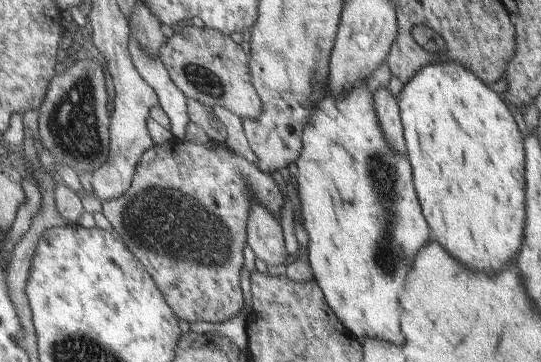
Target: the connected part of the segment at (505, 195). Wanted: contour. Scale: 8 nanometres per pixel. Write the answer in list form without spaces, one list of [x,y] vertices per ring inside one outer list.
[[[447,62],[446,64],[429,64],[420,68],[403,86],[398,97],[398,114],[403,125],[403,139],[407,147],[407,157],[413,167],[413,187],[417,187],[417,199],[421,199],[421,211],[425,211],[425,221],[429,223],[429,231],[445,251],[453,255],[457,263],[461,263],[465,269],[473,273],[483,273],[485,277],[491,277],[493,271],[505,269],[513,257],[517,255],[517,249],[523,239],[523,221],[525,221],[525,205],[523,205],[523,148],[521,147],[521,134],[517,131],[517,125],[503,105],[499,97],[495,97],[493,91],[489,91],[486,85],[472,72],[467,71],[461,64]]]

